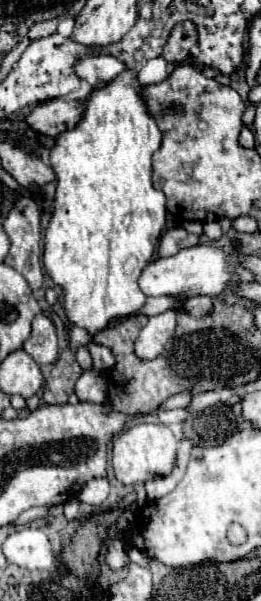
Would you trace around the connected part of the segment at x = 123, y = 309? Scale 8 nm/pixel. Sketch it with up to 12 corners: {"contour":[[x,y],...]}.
{"contour":[[129,68],[57,136],[43,264],[71,324],[135,314],[166,225]]}

